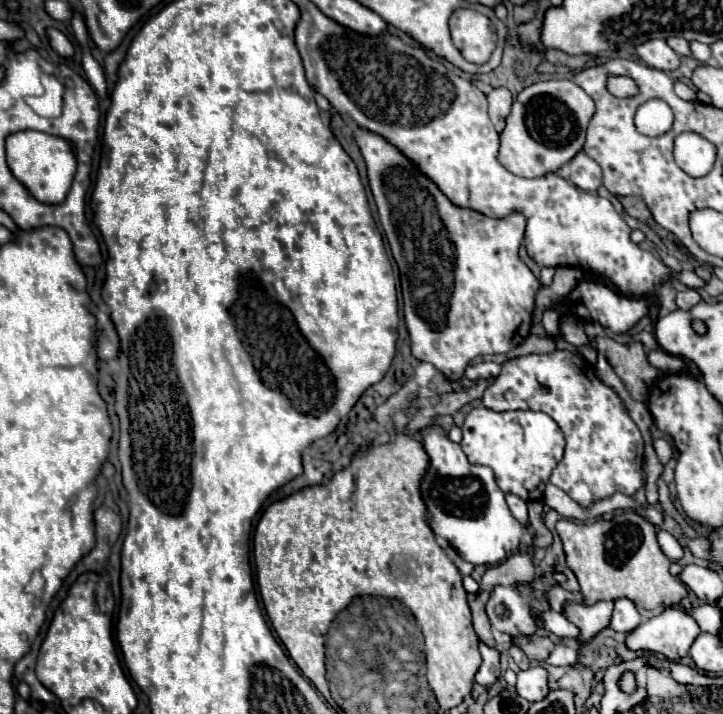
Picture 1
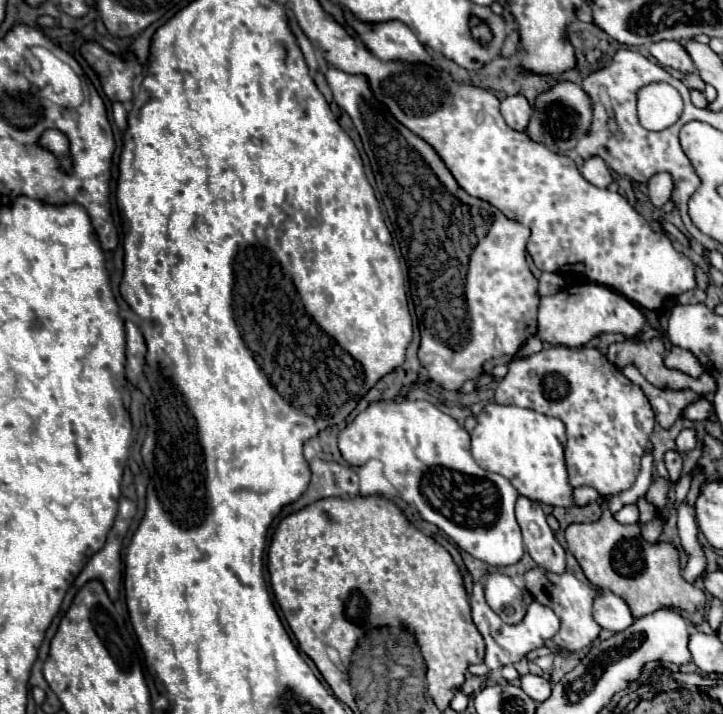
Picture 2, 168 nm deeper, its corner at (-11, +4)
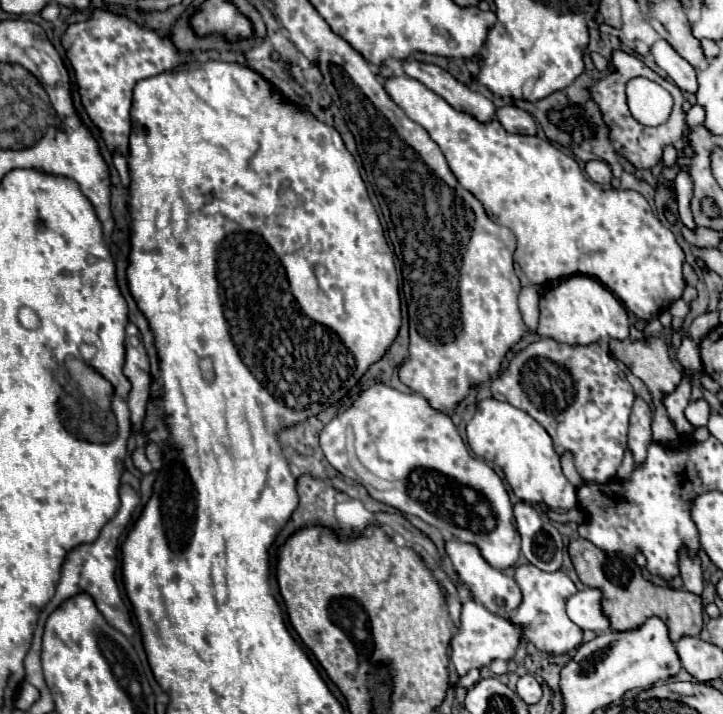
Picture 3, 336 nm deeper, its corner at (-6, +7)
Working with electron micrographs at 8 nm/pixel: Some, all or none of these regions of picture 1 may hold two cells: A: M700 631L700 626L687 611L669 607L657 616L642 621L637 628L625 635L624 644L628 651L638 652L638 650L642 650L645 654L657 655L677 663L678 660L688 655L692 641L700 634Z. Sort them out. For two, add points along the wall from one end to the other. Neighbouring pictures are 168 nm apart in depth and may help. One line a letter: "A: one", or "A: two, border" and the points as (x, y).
A: one

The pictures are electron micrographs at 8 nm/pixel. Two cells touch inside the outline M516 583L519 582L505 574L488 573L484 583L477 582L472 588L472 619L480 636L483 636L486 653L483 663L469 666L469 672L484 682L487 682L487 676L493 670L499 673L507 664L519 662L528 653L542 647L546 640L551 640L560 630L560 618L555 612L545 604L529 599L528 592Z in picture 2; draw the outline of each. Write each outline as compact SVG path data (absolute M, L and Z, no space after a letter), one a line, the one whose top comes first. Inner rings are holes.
M488 573L484 581L487 604L509 625L519 624L527 613L528 592L516 583L519 582L502 573Z
M477 582L472 588L470 595L470 606L472 609L472 619L475 623L480 636L483 636L486 646L486 653L484 653L484 660L482 664L469 666L469 672L475 674L484 682L487 682L487 676L495 670L499 673L507 664L514 664L539 649L545 644L545 641L551 640L555 633L560 630L560 618L551 611L551 608L540 604L537 600L529 599L527 613L519 624L509 625L499 618L498 614L489 607L486 602L484 583Z

